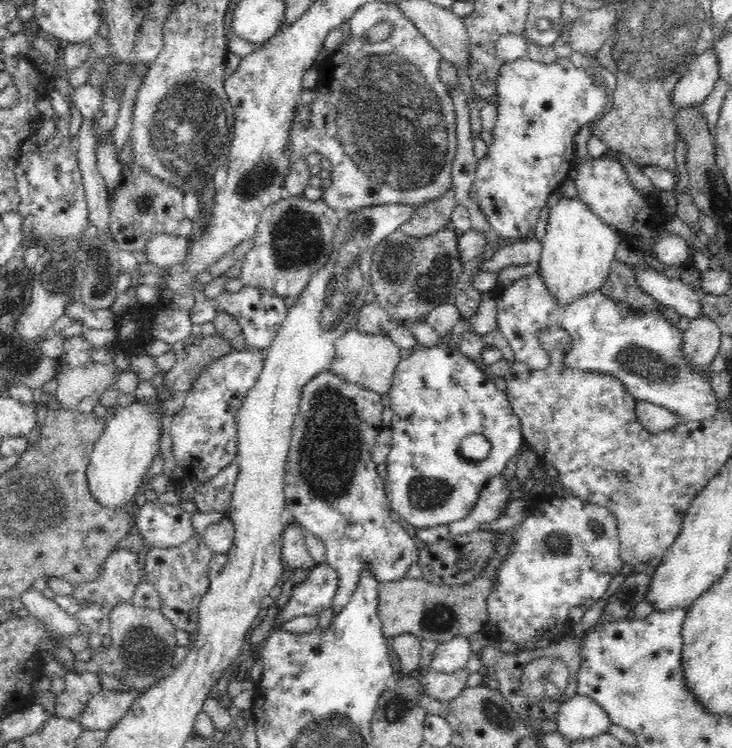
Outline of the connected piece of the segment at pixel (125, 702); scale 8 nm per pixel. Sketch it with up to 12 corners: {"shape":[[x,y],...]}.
{"shape":[[102,689],[78,720],[84,729],[110,731],[136,696]]}

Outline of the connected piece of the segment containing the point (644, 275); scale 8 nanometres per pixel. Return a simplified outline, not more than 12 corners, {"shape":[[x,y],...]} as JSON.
{"shape":[[653,268],[635,270],[638,287],[689,319],[702,315],[700,293]]}

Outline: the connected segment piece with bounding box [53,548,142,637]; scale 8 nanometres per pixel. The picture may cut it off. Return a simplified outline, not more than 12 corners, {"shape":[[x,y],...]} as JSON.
{"shape":[[136,552],[106,557],[99,577],[53,600],[79,625],[110,634],[109,612],[142,583]]}

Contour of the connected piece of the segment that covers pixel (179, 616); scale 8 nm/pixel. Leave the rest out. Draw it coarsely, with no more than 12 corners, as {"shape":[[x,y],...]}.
{"shape":[[202,535],[146,551],[146,580],[174,629],[199,628],[214,556]]}

